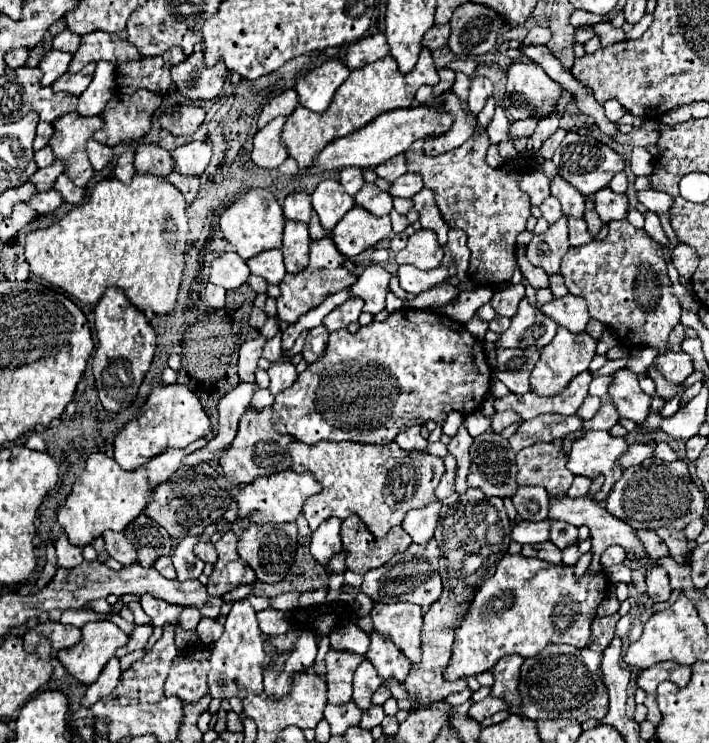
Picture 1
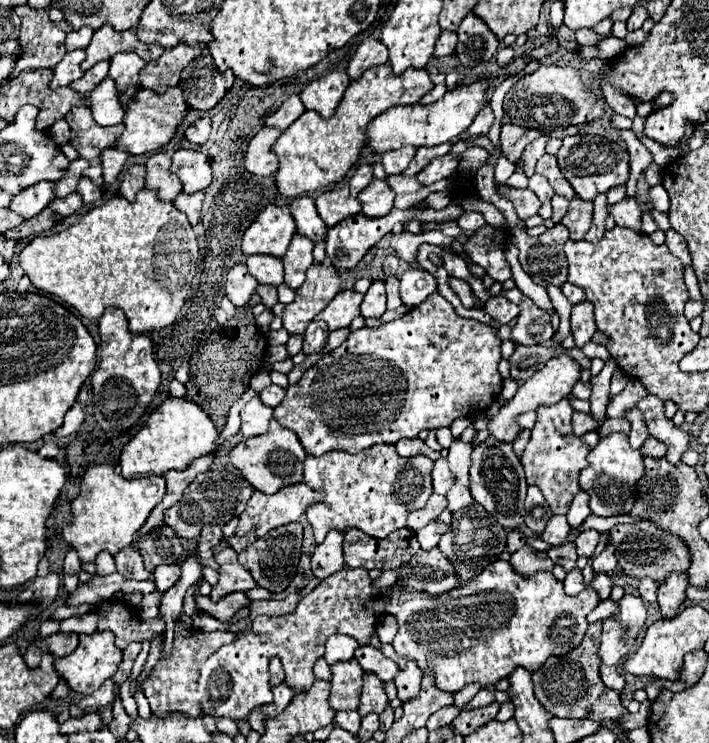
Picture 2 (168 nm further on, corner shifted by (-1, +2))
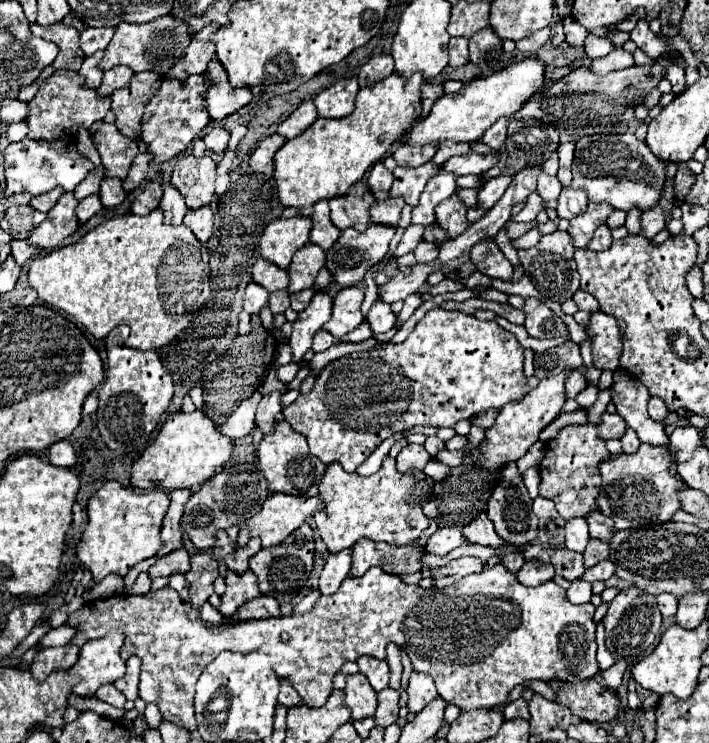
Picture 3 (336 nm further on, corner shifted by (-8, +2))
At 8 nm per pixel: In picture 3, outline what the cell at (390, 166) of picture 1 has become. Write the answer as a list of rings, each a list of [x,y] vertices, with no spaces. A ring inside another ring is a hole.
[[[400,144],[392,158],[398,162],[398,166],[406,168],[418,168],[420,164],[426,164],[432,160],[436,154],[436,144],[424,144],[424,146],[410,146],[410,144]]]

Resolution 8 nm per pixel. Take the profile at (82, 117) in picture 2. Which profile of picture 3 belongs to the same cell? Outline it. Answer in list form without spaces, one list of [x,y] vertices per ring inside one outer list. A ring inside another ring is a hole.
[[[104,120],[94,122],[88,128],[96,150],[102,158],[102,164],[106,168],[106,178],[120,178],[124,180],[128,174],[128,168],[132,164],[132,158],[146,150],[144,142],[138,140],[126,140],[114,124],[106,124]]]

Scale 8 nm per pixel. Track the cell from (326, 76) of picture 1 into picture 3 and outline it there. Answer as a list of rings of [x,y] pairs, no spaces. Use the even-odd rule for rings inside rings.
[[[342,78],[336,84],[314,96],[314,104],[318,108],[318,116],[322,118],[344,118],[354,110],[354,98],[358,92],[356,78]]]

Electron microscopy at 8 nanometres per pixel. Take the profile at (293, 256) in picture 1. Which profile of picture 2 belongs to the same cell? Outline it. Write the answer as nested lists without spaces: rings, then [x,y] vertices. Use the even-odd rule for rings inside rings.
[[[295,234],[287,254],[283,256],[285,266],[285,286],[297,290],[305,282],[305,272],[313,264],[313,242],[305,236]]]

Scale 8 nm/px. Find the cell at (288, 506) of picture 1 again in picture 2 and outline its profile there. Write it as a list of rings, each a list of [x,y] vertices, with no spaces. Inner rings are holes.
[[[307,484],[287,486],[271,496],[255,490],[245,512],[239,516],[235,534],[243,536],[249,530],[255,530],[255,536],[261,538],[273,528],[297,522],[297,518],[315,502],[323,502],[323,496],[321,492],[307,488]]]

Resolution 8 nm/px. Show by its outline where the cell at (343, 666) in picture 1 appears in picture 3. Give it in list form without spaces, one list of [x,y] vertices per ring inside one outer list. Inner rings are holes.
[[[360,672],[358,674],[350,674],[346,678],[344,704],[350,708],[352,720],[374,716],[376,692],[374,692],[374,688],[370,688],[370,682]]]

